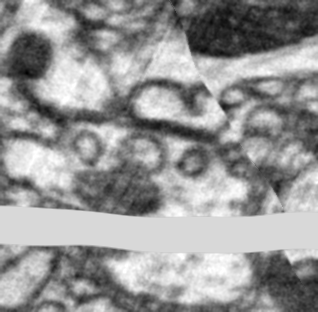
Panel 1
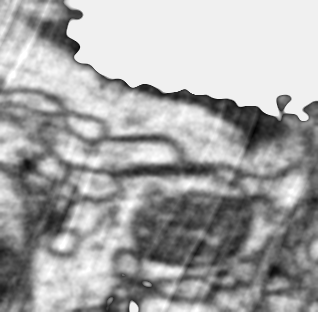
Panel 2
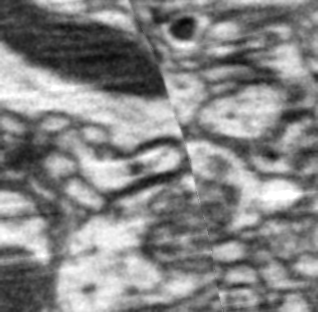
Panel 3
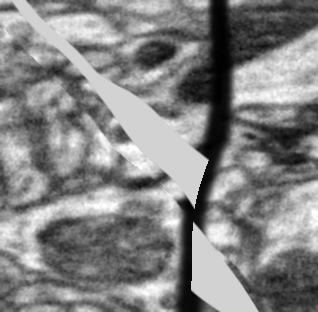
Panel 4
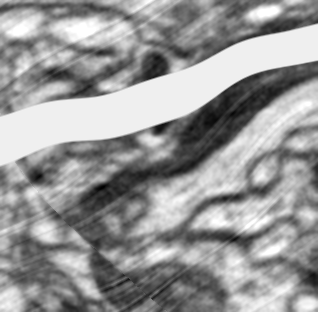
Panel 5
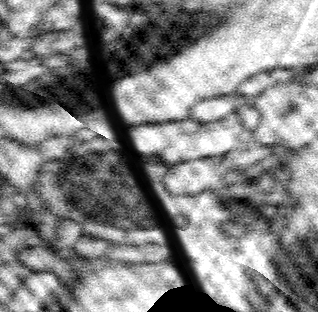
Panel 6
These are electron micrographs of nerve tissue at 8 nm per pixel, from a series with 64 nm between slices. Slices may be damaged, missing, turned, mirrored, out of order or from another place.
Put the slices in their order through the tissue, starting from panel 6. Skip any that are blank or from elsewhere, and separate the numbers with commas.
6, 2, 5, 4, 3, 1

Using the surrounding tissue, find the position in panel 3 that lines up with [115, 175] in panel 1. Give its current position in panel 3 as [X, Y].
[197, 219]

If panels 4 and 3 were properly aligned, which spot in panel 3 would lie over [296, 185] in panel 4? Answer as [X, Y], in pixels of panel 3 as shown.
[27, 196]

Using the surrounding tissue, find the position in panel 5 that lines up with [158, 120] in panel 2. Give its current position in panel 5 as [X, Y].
[210, 184]

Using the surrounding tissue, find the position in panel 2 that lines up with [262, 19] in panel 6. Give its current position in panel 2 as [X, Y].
[44, 44]

